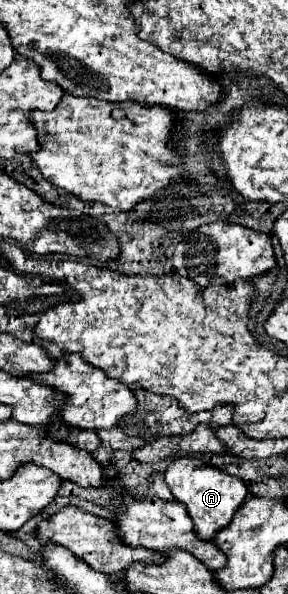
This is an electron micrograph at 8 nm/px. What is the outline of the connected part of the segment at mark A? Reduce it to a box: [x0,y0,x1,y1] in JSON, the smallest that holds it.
[165,457,249,541]

